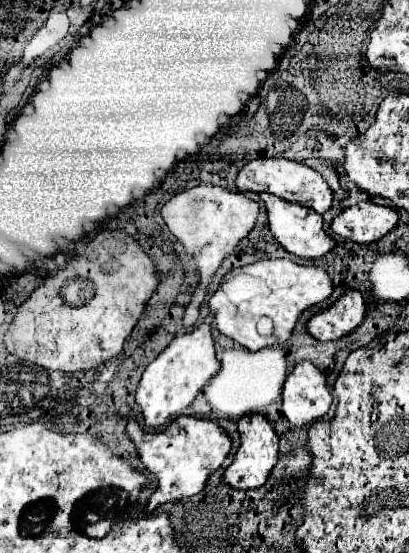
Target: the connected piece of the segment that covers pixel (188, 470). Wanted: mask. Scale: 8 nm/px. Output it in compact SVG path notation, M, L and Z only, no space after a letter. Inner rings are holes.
M180 415L166 429L154 431L154 433L142 431L138 427L138 423L134 419L130 419L126 425L126 435L134 443L140 463L158 481L154 493L150 495L150 503L148 503L154 509L168 501L176 501L176 499L200 493L208 475L224 463L224 459L232 447L230 437L216 423L206 421L206 419L186 417L186 415Z

